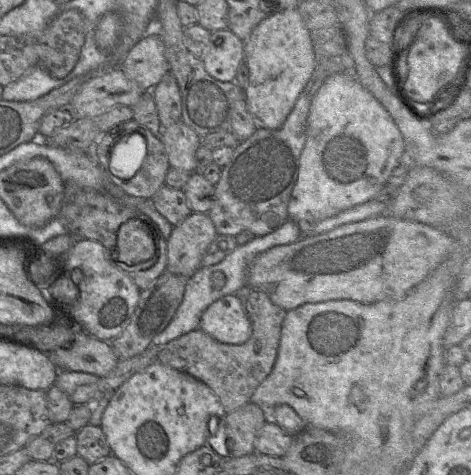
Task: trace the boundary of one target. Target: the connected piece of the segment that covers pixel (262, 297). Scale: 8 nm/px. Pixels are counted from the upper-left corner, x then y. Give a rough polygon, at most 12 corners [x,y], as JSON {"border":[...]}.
{"border":[[249,285],[243,344],[201,329],[157,361],[206,384],[226,413],[272,372],[287,311]]}

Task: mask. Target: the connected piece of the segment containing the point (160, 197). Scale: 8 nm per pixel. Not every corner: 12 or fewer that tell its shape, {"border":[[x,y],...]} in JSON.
{"border":[[164,184],[152,197],[173,226],[191,213],[183,189]]}

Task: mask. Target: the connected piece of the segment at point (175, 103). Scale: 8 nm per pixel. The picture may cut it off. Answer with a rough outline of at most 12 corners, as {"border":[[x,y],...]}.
{"border":[[170,72],[151,90],[162,128],[182,121]]}

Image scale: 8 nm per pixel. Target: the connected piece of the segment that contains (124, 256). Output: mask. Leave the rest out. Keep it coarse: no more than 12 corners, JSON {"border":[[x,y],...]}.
{"border":[[137,218],[119,227],[119,261],[129,266],[157,253],[151,229]]}

